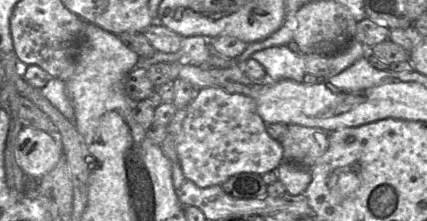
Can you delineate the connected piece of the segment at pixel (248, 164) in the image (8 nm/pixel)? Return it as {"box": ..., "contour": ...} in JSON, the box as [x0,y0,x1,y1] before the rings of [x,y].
{"box":[176,87,284,188],"contour":[[[204,87],[195,93],[187,108],[176,151],[185,177],[201,188],[221,185],[231,176],[242,172],[263,175],[276,170],[284,160],[283,147],[266,131],[266,123],[257,113],[255,99],[218,87]]]}

